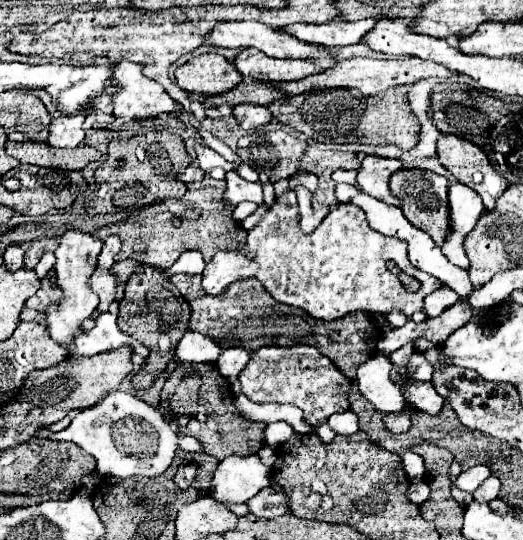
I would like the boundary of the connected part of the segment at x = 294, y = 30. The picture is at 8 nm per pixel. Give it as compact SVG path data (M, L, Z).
M365 18L357 22L329 20L323 24L289 24L283 32L295 36L301 42L319 46L347 46L357 44L375 26L377 18Z

